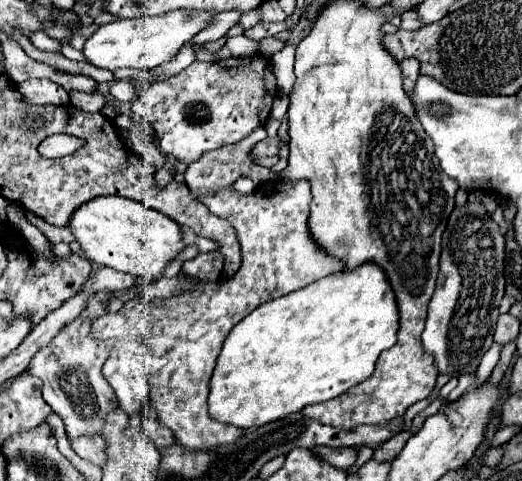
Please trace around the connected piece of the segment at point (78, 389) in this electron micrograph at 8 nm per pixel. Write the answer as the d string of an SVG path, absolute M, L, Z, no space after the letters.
M111 293L93 295L87 303L87 309L81 313L81 317L69 323L53 339L49 347L43 347L43 351L35 355L35 361L31 361L29 365L29 373L43 381L43 399L63 419L69 439L77 439L81 435L93 435L93 433L101 435L105 417L115 403L115 393L101 375L101 369L109 357L111 345L107 341L99 343L89 337L91 321L95 321L105 313L105 301L109 297Z

